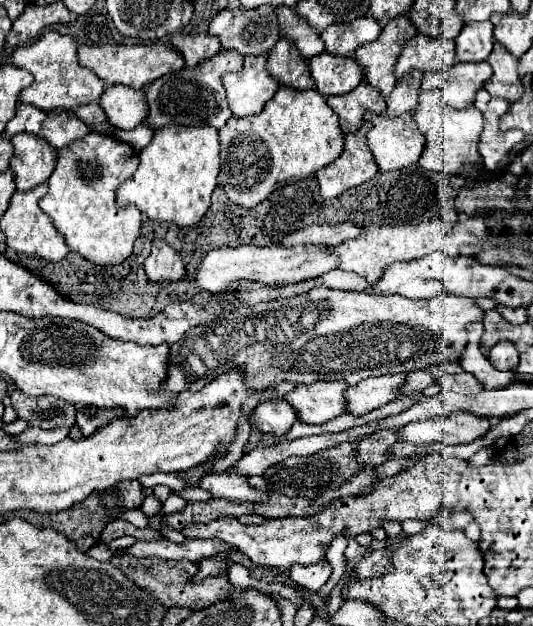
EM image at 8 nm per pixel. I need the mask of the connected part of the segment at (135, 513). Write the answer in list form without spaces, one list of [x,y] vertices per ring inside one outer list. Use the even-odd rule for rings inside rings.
[[[136,508],[122,513],[122,519],[126,519],[126,521],[132,523],[132,525],[136,525],[136,527],[146,527],[150,517],[146,517],[140,508]]]

